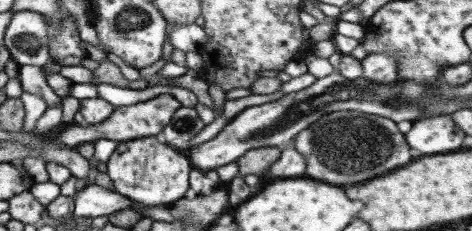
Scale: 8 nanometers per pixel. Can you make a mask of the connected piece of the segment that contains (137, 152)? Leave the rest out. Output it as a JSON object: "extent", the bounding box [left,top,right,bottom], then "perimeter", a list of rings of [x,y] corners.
{"extent":[107,135,192,207],"perimeter":[[[156,135],[119,143],[107,161],[107,174],[115,191],[146,206],[162,204],[168,207],[182,198],[189,188],[189,174],[192,169],[191,160],[186,153],[167,143],[160,143]]]}

